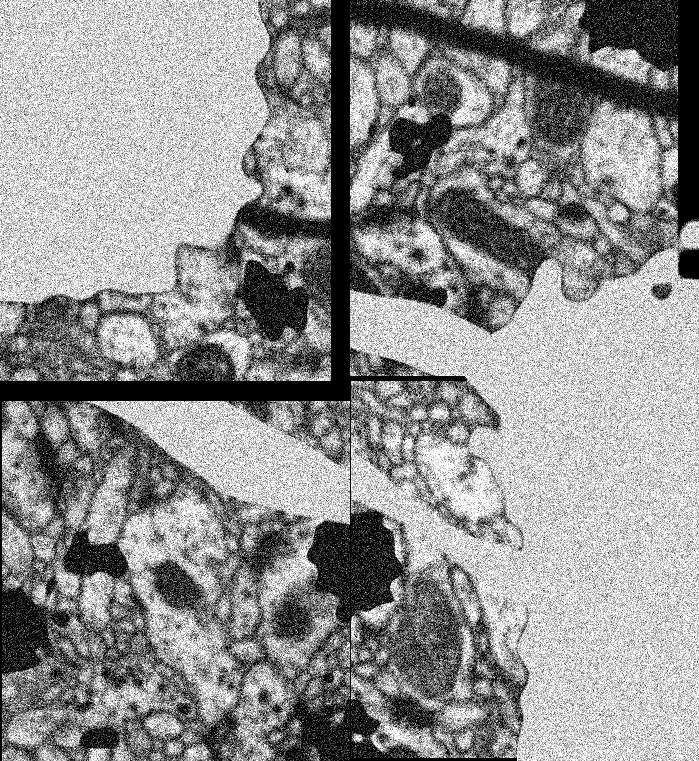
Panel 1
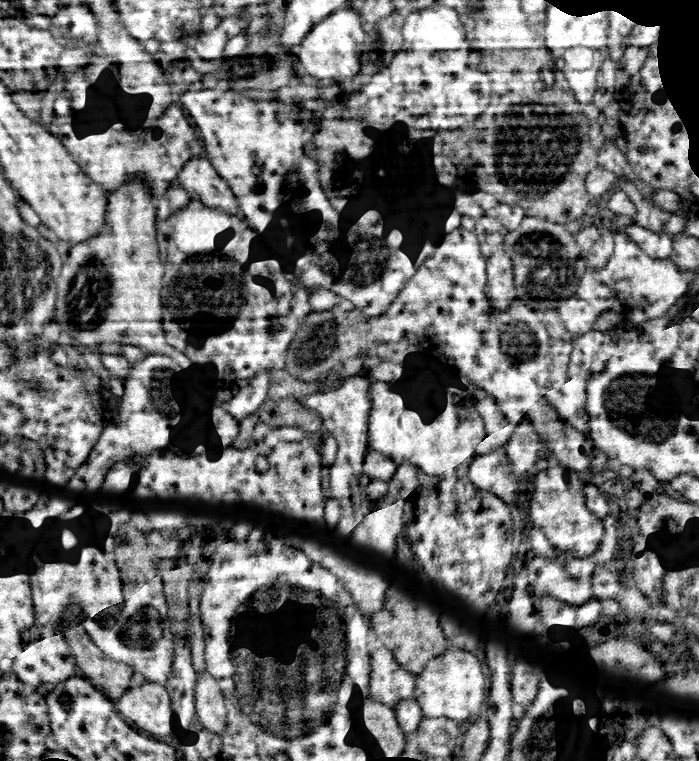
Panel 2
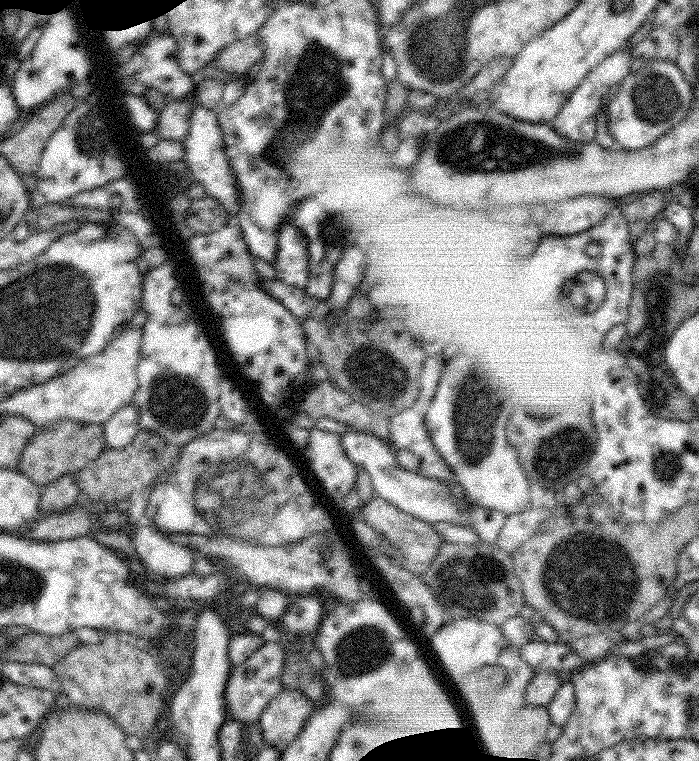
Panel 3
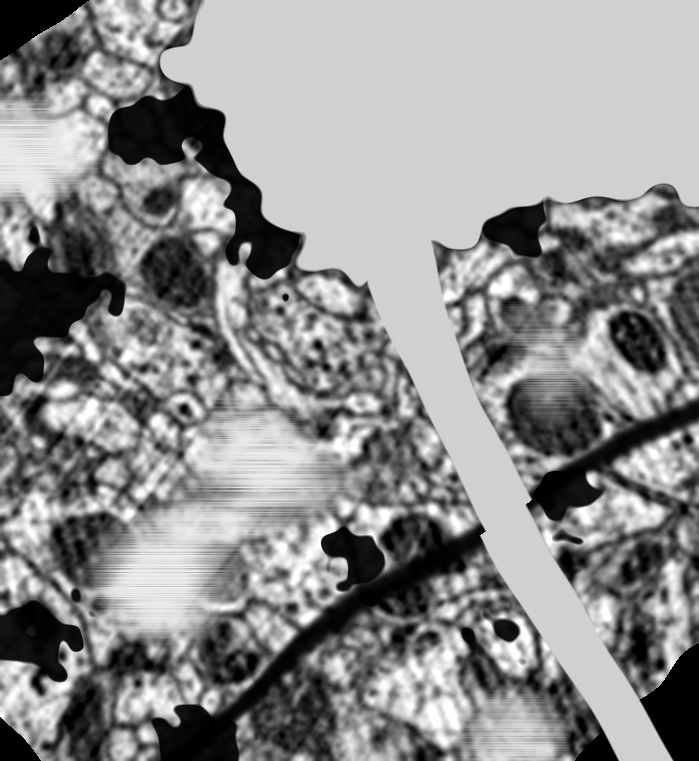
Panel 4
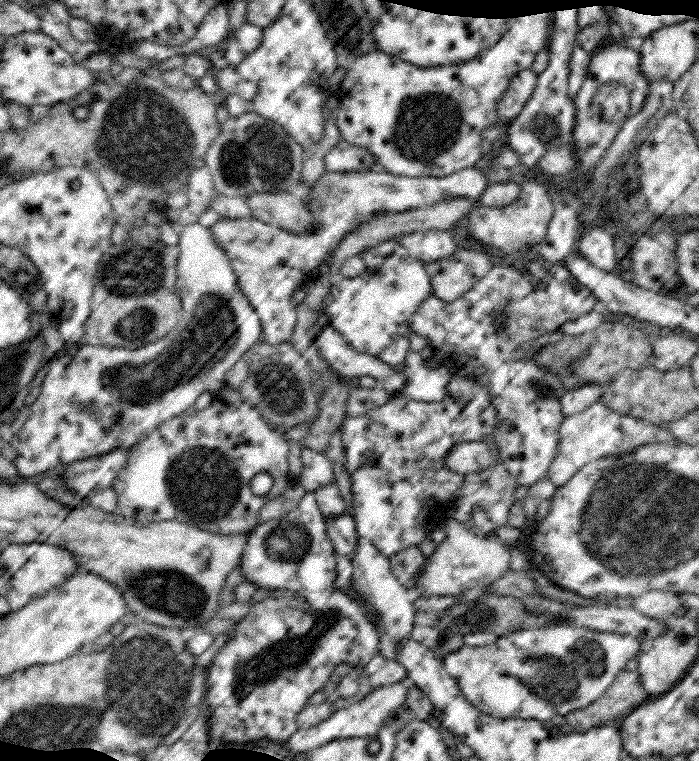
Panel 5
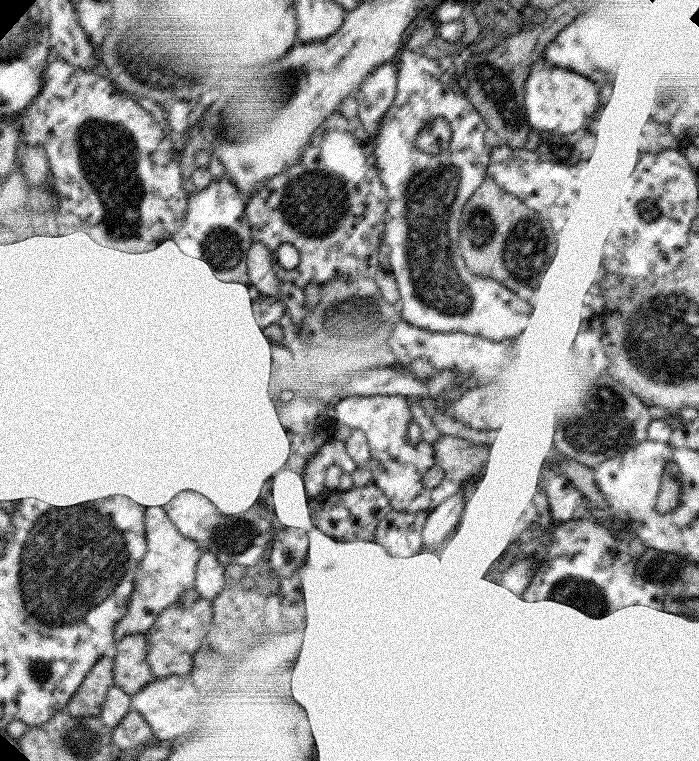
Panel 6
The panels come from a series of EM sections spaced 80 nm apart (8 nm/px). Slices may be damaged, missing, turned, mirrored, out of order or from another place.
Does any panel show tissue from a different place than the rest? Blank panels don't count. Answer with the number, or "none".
1

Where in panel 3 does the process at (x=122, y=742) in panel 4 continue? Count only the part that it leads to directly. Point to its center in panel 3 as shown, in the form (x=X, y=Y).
(x=526, y=731)

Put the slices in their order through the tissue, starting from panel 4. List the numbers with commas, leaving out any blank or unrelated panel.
4, 2, 5, 6, 3

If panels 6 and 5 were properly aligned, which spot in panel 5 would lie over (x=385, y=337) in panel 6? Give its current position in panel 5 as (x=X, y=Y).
(x=285, y=350)

